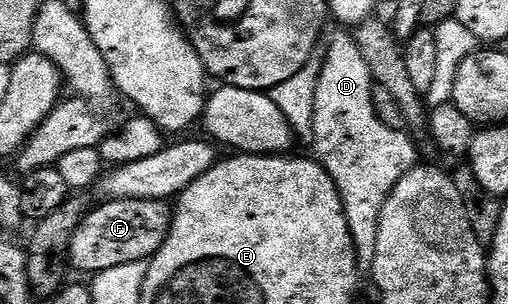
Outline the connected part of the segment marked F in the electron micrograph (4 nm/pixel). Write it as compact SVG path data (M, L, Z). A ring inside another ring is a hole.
M126 199L125 201L105 200L97 209L89 208L85 212L82 223L74 231L72 242L68 248L68 260L71 268L80 273L95 275L102 271L110 271L110 267L122 267L122 263L135 261L147 262L162 247L172 226L173 210L168 201L143 201L142 199Z

